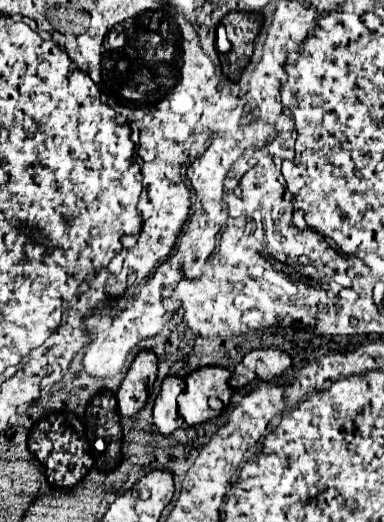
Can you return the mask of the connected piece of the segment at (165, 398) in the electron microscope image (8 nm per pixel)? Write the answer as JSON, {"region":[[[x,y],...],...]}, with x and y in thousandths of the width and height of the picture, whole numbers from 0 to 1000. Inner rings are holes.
{"region":[[[443,720],[422,732],[422,747],[401,770],[401,816],[422,835],[443,835],[453,824],[464,824],[464,816],[479,816],[458,774],[458,762],[479,751],[479,739],[484,732],[458,720]]]}

